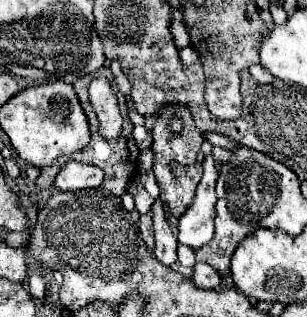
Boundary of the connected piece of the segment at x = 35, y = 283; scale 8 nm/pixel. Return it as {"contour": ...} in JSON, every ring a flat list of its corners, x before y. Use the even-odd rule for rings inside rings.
{"contour":[[29,274,29,282,27,282,27,288,29,288,29,294,37,300,45,300,45,286,43,286,43,280,39,274]]}

